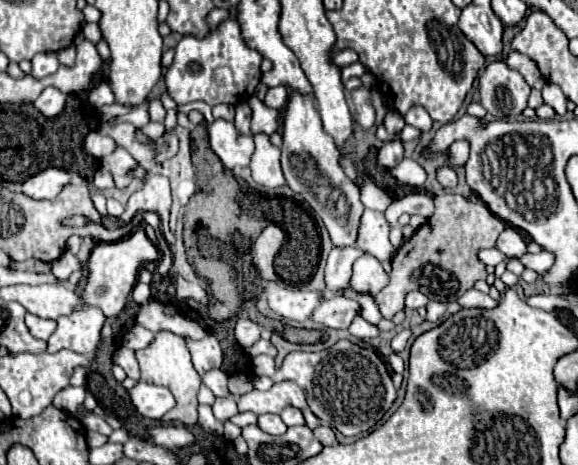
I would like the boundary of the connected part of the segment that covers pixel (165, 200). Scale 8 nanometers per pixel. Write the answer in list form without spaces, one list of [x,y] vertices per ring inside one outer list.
[[[149,175],[139,191],[129,197],[127,209],[121,220],[129,223],[138,212],[155,211],[165,231],[169,231],[169,209],[171,209],[171,193],[169,193],[169,179],[163,175]]]

